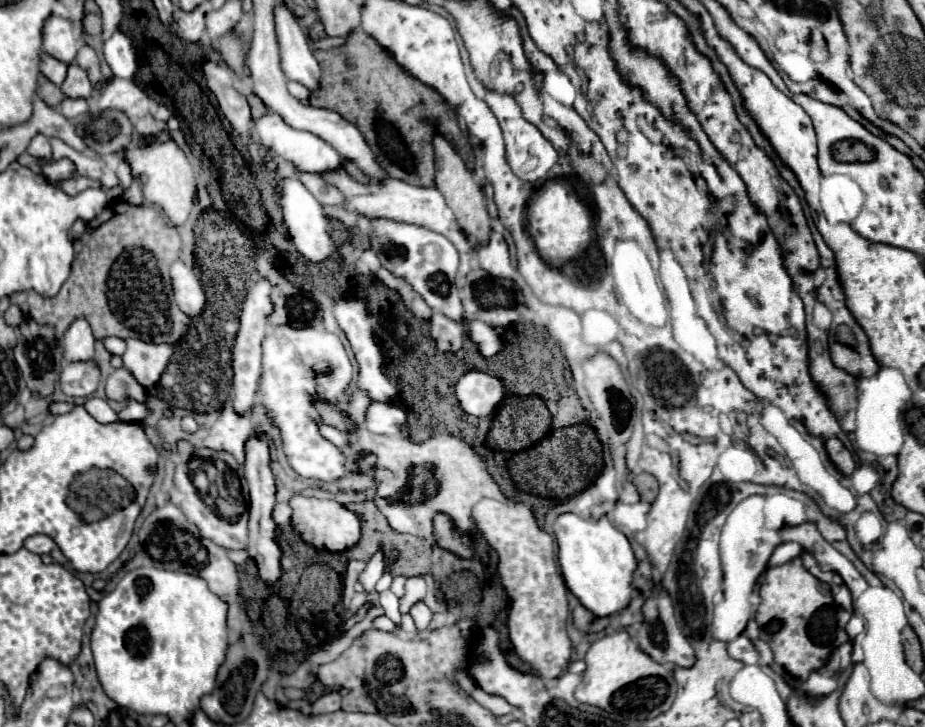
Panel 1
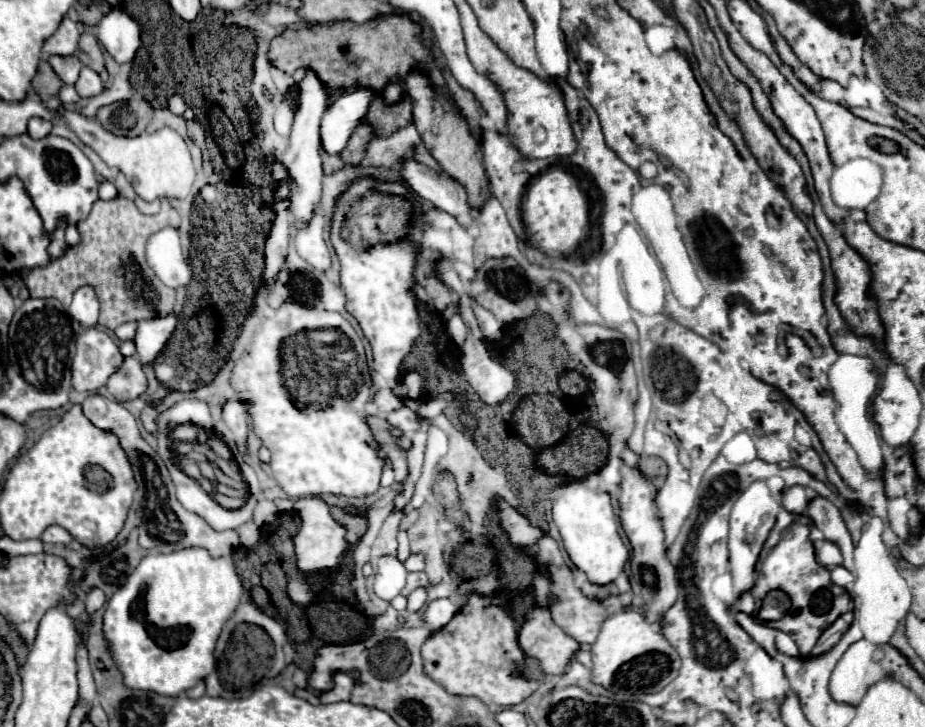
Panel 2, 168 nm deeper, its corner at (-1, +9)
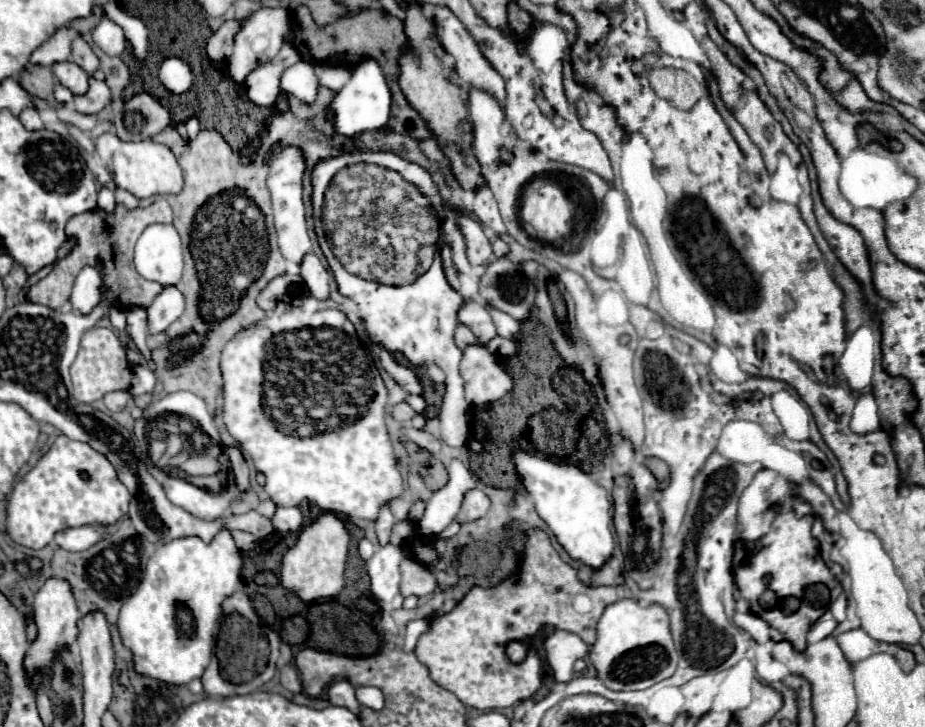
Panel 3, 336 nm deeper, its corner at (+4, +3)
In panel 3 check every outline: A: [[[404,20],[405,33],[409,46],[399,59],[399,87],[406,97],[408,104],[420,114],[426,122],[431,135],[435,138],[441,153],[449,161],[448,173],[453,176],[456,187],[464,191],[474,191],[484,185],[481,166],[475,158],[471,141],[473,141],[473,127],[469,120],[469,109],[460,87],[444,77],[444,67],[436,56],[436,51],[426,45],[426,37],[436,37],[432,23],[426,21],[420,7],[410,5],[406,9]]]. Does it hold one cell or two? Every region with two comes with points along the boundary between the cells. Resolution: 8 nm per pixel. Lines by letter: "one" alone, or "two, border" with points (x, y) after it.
A: one

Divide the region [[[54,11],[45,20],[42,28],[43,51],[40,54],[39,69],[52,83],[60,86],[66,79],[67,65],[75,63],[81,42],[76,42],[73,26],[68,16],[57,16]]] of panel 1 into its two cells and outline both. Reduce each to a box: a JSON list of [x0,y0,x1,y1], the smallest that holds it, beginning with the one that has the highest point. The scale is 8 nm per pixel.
[[42,11,81,64],[39,52,67,86]]

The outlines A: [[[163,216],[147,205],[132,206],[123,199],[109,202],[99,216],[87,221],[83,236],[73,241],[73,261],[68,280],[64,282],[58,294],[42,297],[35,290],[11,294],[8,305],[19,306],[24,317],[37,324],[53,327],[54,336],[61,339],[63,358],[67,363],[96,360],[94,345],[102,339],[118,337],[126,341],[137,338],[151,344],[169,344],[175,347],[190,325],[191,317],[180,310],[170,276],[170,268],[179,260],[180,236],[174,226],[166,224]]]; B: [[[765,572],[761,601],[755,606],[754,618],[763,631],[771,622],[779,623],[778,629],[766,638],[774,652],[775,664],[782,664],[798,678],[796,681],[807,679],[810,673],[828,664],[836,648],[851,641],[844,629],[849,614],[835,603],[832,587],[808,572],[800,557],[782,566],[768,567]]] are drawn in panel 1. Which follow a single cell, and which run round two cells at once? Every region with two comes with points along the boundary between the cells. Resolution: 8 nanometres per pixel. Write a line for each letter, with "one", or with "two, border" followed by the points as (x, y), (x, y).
A: two, border (62, 339), (65, 330), (81, 316), (87, 322), (93, 337), (98, 342)
B: one

